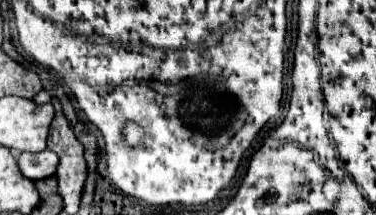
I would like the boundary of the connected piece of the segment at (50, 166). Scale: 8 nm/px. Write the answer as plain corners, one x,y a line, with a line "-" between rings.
45,149
45,151
39,151
39,153
21,153
17,163
19,163
21,173
27,179
37,181
37,179
47,179
55,173
59,157
53,151

